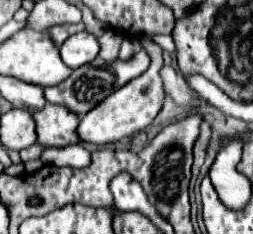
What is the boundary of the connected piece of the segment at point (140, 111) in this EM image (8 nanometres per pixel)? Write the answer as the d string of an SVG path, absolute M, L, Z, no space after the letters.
M139 37L139 41L141 41L143 49L147 53L151 53L149 69L145 73L141 73L139 77L135 77L135 81L129 81L127 85L123 85L123 89L117 89L115 93L111 93L111 97L107 97L103 103L99 103L95 109L91 109L91 113L81 117L81 123L79 123L81 141L89 141L95 145L121 141L125 137L131 137L131 135L143 131L147 125L153 123L153 119L161 111L161 107L165 103L165 91L163 91L163 83L159 77L159 69L163 67L161 47L153 41L153 37Z

